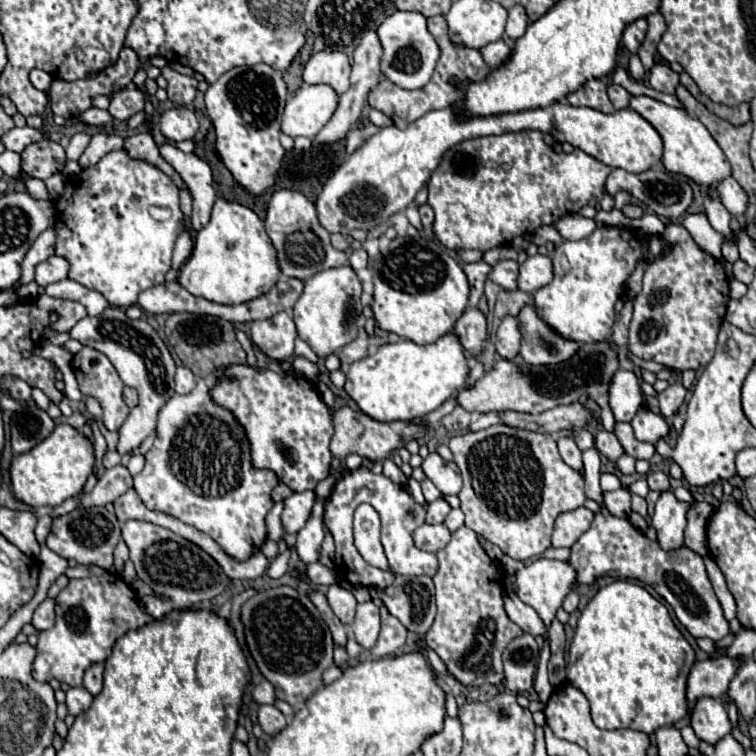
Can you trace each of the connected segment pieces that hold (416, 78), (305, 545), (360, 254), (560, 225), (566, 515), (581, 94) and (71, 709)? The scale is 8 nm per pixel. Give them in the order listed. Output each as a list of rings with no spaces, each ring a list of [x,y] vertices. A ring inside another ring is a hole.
[[[396,11],[390,17],[386,17],[378,27],[378,37],[384,47],[382,73],[386,73],[386,77],[396,85],[420,89],[432,77],[436,59],[440,57],[440,47],[428,31],[426,21],[428,19],[418,11]]]
[[[318,499],[312,509],[312,517],[298,531],[298,537],[296,537],[296,553],[304,563],[316,563],[320,559],[320,545],[324,539],[322,505],[324,505],[324,499]]]
[[[364,249],[352,251],[352,255],[350,255],[350,267],[352,267],[354,271],[358,271],[358,269],[366,267],[366,263],[368,263],[368,255],[366,255],[366,251],[364,251]]]
[[[574,213],[574,215],[566,215],[554,227],[562,239],[584,239],[594,231],[594,221]]]
[[[586,507],[560,513],[554,523],[552,547],[572,547],[580,539],[580,535],[590,529],[592,521],[594,521],[594,513]]]
[[[590,79],[586,81],[576,93],[568,95],[568,103],[572,107],[590,107],[602,113],[614,113],[616,109],[612,107],[608,95],[606,95],[606,85],[602,79]]]
[[[72,687],[66,691],[66,707],[68,707],[68,713],[70,715],[82,715],[90,703],[92,703],[92,695],[84,689],[84,687]]]

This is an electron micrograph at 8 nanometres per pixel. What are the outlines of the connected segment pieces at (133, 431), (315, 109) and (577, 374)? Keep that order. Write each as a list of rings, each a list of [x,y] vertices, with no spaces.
[[[106,307],[96,317],[84,317],[70,329],[70,337],[80,341],[82,345],[88,345],[100,353],[104,353],[116,371],[120,373],[122,381],[138,391],[140,403],[136,409],[130,411],[128,419],[120,427],[120,441],[118,441],[118,453],[124,455],[130,449],[138,447],[142,439],[146,439],[156,429],[156,415],[160,407],[174,395],[174,371],[176,363],[160,339],[160,335],[154,331],[154,327],[142,319],[128,319],[126,313],[118,307]]]
[[[304,83],[286,103],[282,115],[282,131],[290,137],[314,139],[330,121],[338,107],[338,93],[326,85]]]
[[[608,339],[594,343],[580,343],[578,351],[564,363],[558,365],[520,365],[514,361],[500,359],[490,373],[486,373],[472,389],[462,389],[458,393],[458,405],[466,411],[522,411],[522,413],[542,413],[558,405],[576,403],[582,395],[596,401],[600,407],[600,417],[606,431],[614,429],[614,415],[608,403],[608,389],[614,375],[618,347]]]

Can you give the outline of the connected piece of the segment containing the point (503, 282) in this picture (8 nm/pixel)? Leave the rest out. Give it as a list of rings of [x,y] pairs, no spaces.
[[[498,261],[490,273],[490,279],[498,283],[502,289],[516,291],[518,289],[518,263],[516,261]]]

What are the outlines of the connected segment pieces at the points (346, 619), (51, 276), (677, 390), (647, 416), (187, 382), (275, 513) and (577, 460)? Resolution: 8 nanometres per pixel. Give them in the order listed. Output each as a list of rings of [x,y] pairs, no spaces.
[[[330,585],[328,593],[326,593],[328,605],[332,607],[334,615],[344,623],[350,625],[350,621],[354,621],[354,613],[356,613],[356,599],[348,589],[342,589],[340,585]]]
[[[52,255],[50,259],[42,261],[38,267],[36,267],[36,283],[46,287],[50,283],[56,283],[56,281],[62,281],[68,277],[68,261],[64,257],[58,257],[58,255]]]
[[[672,383],[666,391],[662,391],[658,395],[660,401],[660,413],[664,417],[674,417],[674,413],[680,409],[680,405],[684,403],[686,397],[686,389],[682,383]]]
[[[638,411],[638,415],[632,419],[632,427],[634,427],[636,439],[652,445],[670,435],[670,425],[666,423],[666,419],[652,411]]]
[[[180,365],[178,371],[176,371],[176,393],[186,395],[186,393],[190,393],[194,389],[194,385],[196,385],[196,379],[190,373],[190,369],[186,369],[184,365]]]
[[[274,503],[274,507],[266,515],[266,533],[268,539],[280,541],[282,539],[282,523],[280,523],[280,513],[282,513],[282,503]]]
[[[558,437],[558,451],[564,459],[564,463],[568,463],[572,469],[582,473],[582,451],[576,447],[572,437]]]

